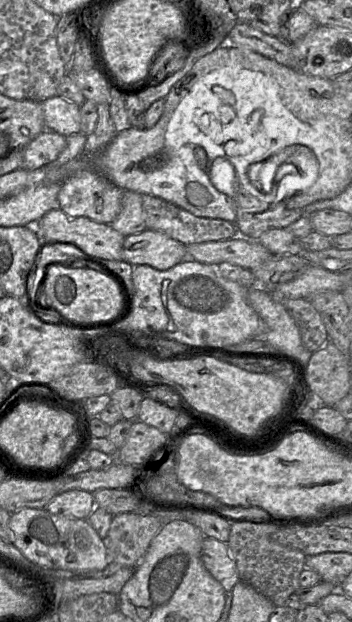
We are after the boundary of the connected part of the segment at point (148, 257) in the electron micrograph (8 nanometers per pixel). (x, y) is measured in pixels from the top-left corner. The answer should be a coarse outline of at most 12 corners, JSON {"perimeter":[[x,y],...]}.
{"perimeter":[[152,229],[125,236],[122,260],[167,270],[187,245]]}

